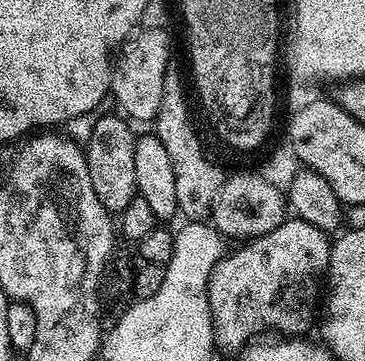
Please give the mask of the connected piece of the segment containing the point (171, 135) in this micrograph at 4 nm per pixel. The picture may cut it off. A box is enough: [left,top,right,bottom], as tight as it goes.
[154,66,226,222]

